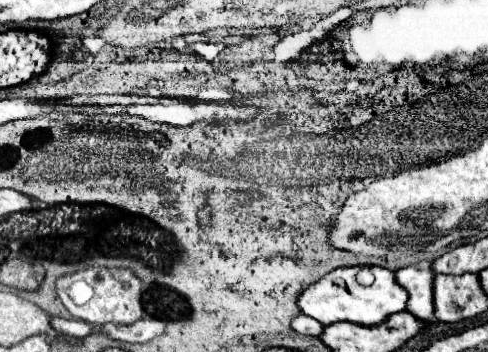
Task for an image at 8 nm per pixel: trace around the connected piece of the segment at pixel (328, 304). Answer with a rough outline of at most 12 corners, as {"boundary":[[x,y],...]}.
{"boundary":[[338,268],[298,294],[302,314],[326,324],[374,326],[404,312],[394,272]]}

